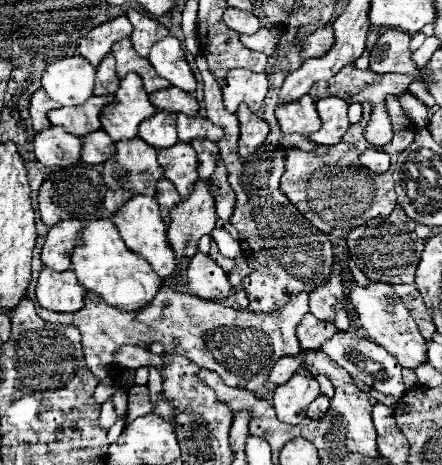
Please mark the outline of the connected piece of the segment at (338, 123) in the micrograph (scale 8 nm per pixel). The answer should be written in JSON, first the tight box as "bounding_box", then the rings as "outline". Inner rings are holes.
{"bounding_box":[308,96,350,144],"outline":[[[328,96],[328,98],[320,98],[316,102],[316,108],[318,108],[322,126],[316,134],[308,134],[308,140],[316,144],[338,144],[350,126],[348,102],[336,96]]]}

